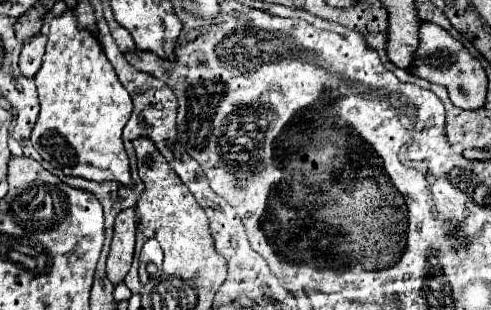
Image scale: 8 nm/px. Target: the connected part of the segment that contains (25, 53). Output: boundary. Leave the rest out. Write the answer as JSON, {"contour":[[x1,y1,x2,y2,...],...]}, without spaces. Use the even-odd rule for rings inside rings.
{"contour":[[37,35,25,41,21,49,21,57,19,57,19,69,25,77,35,77,45,53,45,43,47,43,45,35]]}

